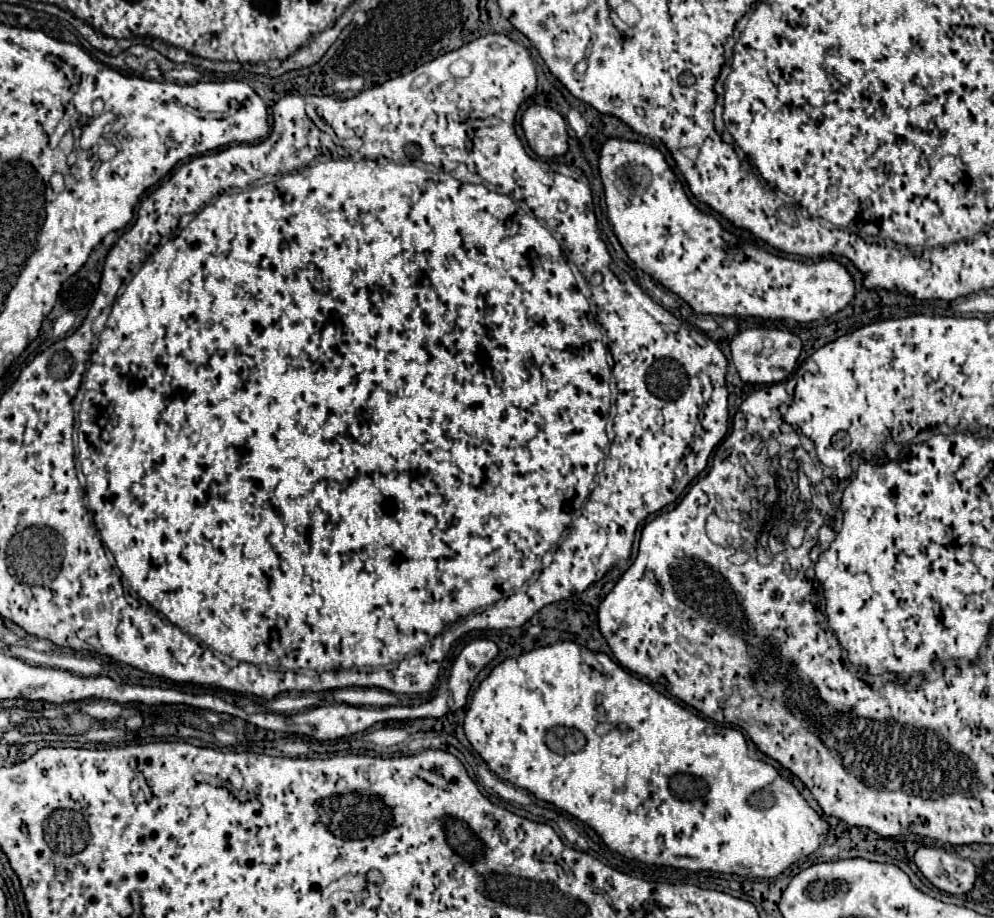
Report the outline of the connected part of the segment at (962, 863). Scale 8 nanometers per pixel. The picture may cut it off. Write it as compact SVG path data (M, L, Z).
M922 846L914 854L922 876L948 894L966 894L976 880L974 864L954 851Z

